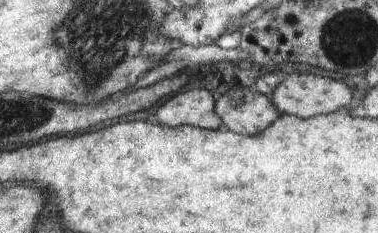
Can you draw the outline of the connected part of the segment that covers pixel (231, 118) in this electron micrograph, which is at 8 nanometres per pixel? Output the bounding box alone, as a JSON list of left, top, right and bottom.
[214,81,279,135]

